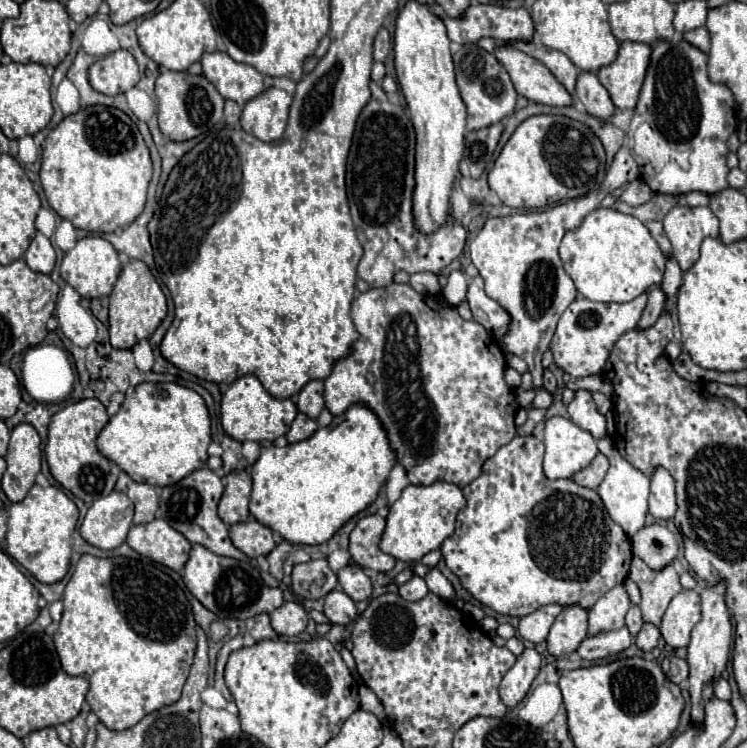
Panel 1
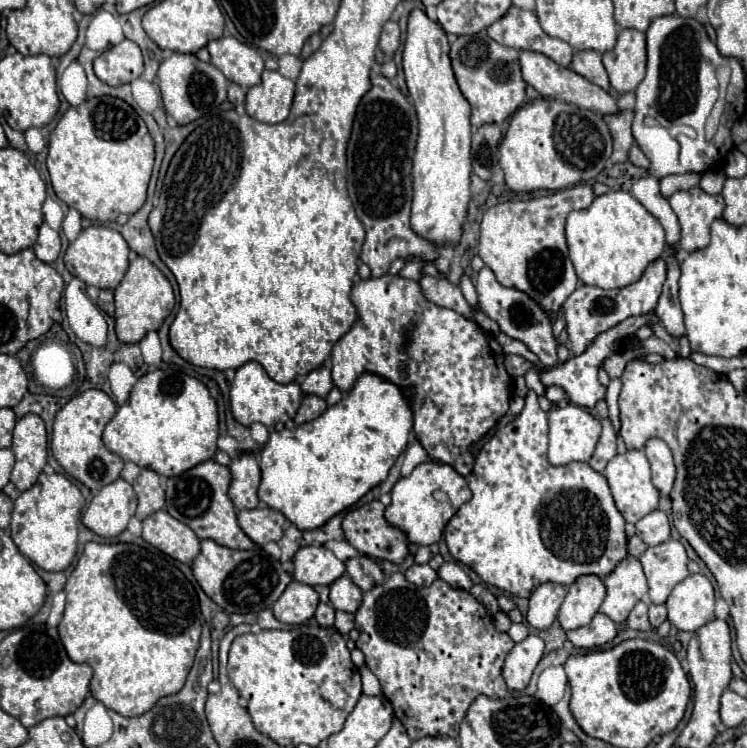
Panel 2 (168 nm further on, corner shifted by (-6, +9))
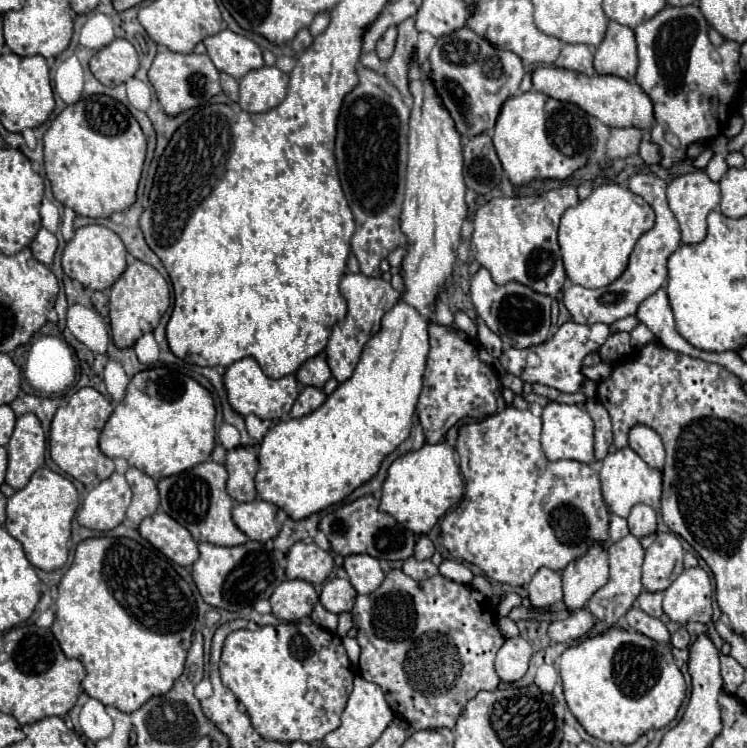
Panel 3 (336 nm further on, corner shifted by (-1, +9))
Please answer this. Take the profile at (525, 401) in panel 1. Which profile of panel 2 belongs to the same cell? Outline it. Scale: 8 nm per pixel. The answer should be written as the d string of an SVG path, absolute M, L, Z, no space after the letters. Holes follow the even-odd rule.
M530 390L528 396L526 396L526 404L522 408L522 412L512 420L508 422L506 426L500 426L490 440L484 442L484 446L480 448L476 460L474 460L474 468L470 472L470 478L468 478L468 486L472 490L472 498L462 504L458 508L458 512L452 516L452 520L446 524L446 530L444 530L444 540L448 544L448 550L450 554L454 556L454 560L470 566L486 584L492 584L500 590L506 590L514 596L520 596L520 598L528 598L532 594L532 590L548 580L556 582L556 584L564 584L564 586L570 586L572 580L576 580L576 576L584 576L584 574L598 574L600 578L608 576L608 572L612 572L612 568L624 560L624 556L628 556L628 550L626 550L626 534L624 534L624 518L622 514L618 512L616 504L614 504L614 498L610 494L610 488L608 488L608 482L606 478L592 470L586 462L570 462L566 466L552 466L546 458L546 446L548 446L548 416L546 412L538 406L538 396Z

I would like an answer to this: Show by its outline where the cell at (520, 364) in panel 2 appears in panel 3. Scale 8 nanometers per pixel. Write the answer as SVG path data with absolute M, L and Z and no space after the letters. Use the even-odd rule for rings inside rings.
M565 322L555 334L553 338L549 338L545 344L539 344L539 346L531 346L529 348L509 348L505 350L501 356L499 356L499 364L519 376L523 382L531 382L531 384L545 384L545 386L551 386L551 388L557 388L559 392L581 392L585 394L587 398L595 398L597 396L597 382L589 380L585 374L581 374L581 368L583 368L583 358L591 352L597 352L603 342L609 338L611 334L611 326L607 324L589 324L589 326L583 326L583 324L575 324L575 322ZM530 351L535 352L539 358L541 358L541 364L537 368L531 368L527 365L527 356Z

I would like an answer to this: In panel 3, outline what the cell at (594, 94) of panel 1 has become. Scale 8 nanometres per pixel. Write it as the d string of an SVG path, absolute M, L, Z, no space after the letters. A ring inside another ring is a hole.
M565 44L559 58L555 60L555 66L593 76L593 50L585 44Z

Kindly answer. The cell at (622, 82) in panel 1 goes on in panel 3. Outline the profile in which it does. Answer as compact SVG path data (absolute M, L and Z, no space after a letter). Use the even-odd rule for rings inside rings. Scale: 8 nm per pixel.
M609 22L605 40L595 48L595 70L601 76L633 80L637 72L637 46L631 28Z

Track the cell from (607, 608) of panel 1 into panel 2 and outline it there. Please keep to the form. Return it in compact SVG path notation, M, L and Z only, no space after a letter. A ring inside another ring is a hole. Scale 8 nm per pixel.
M630 554L616 564L604 584L608 594L600 606L600 612L614 622L626 622L630 610L648 594L642 564L636 556Z

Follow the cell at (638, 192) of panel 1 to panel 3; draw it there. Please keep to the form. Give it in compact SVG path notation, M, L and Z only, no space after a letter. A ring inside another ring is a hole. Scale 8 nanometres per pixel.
M635 174L629 180L629 190L641 198L647 200L647 204L655 210L655 226L645 232L637 244L635 250L631 252L629 258L629 266L627 270L609 286L605 288L597 288L597 290L589 290L583 286L573 284L569 290L563 292L563 302L565 308L571 314L571 320L577 324L595 324L595 322L603 322L603 324L613 324L625 316L633 316L639 308L639 304L655 294L667 280L667 260L669 256L681 246L681 230L679 230L679 222L675 218L675 214L671 212L671 208L667 206L667 198L665 198L665 188L667 182L649 176L649 174Z

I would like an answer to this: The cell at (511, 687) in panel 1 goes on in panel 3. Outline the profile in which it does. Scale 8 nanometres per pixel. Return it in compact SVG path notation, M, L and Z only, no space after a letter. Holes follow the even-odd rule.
M521 636L505 640L505 644L497 652L495 670L503 682L517 682L525 676L529 660L533 656L533 648Z

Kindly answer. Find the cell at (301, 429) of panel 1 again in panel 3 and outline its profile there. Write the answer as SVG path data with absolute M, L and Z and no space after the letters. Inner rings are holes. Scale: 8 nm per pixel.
M303 388L303 392L299 394L299 398L295 400L293 408L291 408L291 418L299 418L299 416L305 416L305 414L311 414L315 408L319 408L323 404L327 396L323 394L323 390L319 388Z

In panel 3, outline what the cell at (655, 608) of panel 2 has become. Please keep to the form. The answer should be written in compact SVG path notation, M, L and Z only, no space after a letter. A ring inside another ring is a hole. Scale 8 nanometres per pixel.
M641 592L639 598L637 598L637 604L639 608L649 614L649 616L655 616L655 618L661 618L663 614L663 608L661 608L661 602L663 602L663 592Z

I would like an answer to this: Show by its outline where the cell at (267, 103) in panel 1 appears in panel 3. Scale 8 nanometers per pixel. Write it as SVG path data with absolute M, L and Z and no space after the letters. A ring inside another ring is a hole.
M275 66L251 70L239 82L239 106L245 112L269 112L287 94L289 76Z

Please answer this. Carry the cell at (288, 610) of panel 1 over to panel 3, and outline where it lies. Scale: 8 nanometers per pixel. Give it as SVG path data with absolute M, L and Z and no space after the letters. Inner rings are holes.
M285 580L269 598L273 614L285 622L297 622L309 616L317 600L315 588L305 580Z

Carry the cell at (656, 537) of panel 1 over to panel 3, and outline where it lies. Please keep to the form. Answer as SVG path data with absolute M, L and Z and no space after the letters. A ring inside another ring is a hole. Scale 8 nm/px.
M645 504L633 506L627 522L629 522L629 530L635 538L645 538L645 536L657 534L657 514L651 506L645 506Z

